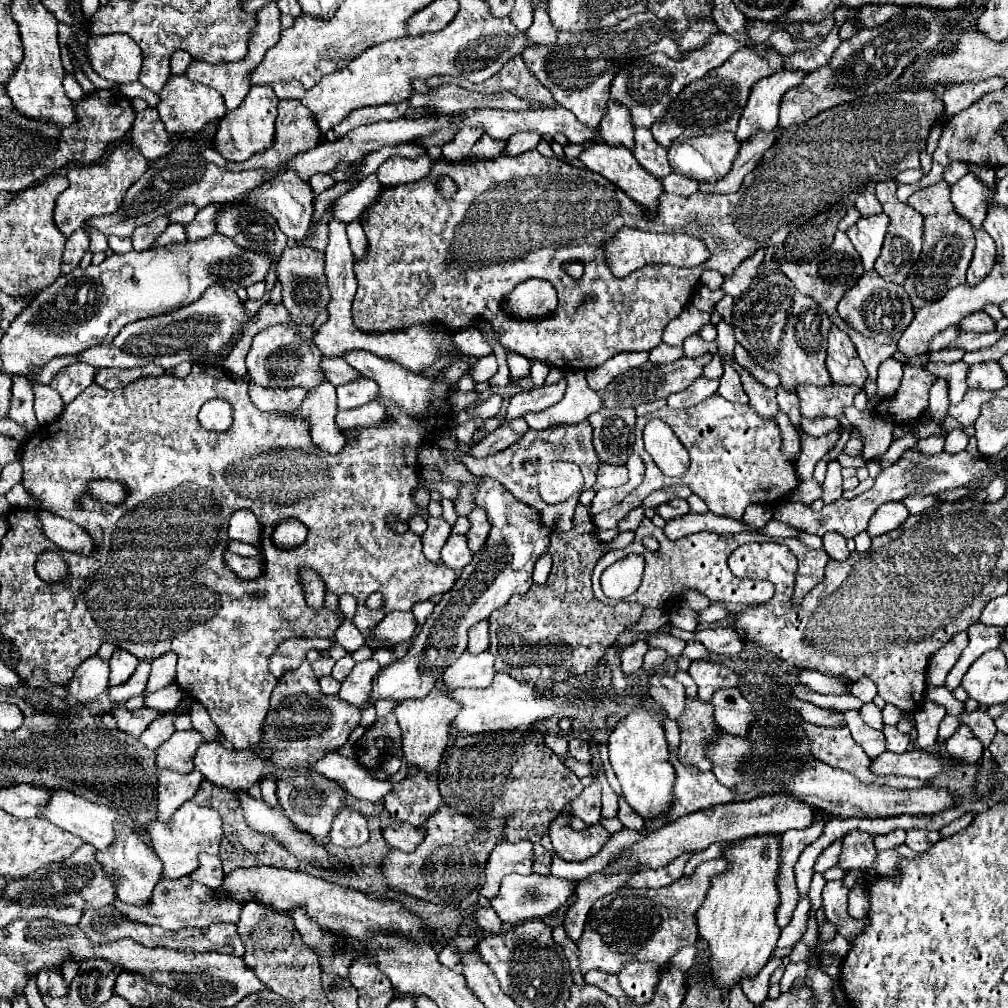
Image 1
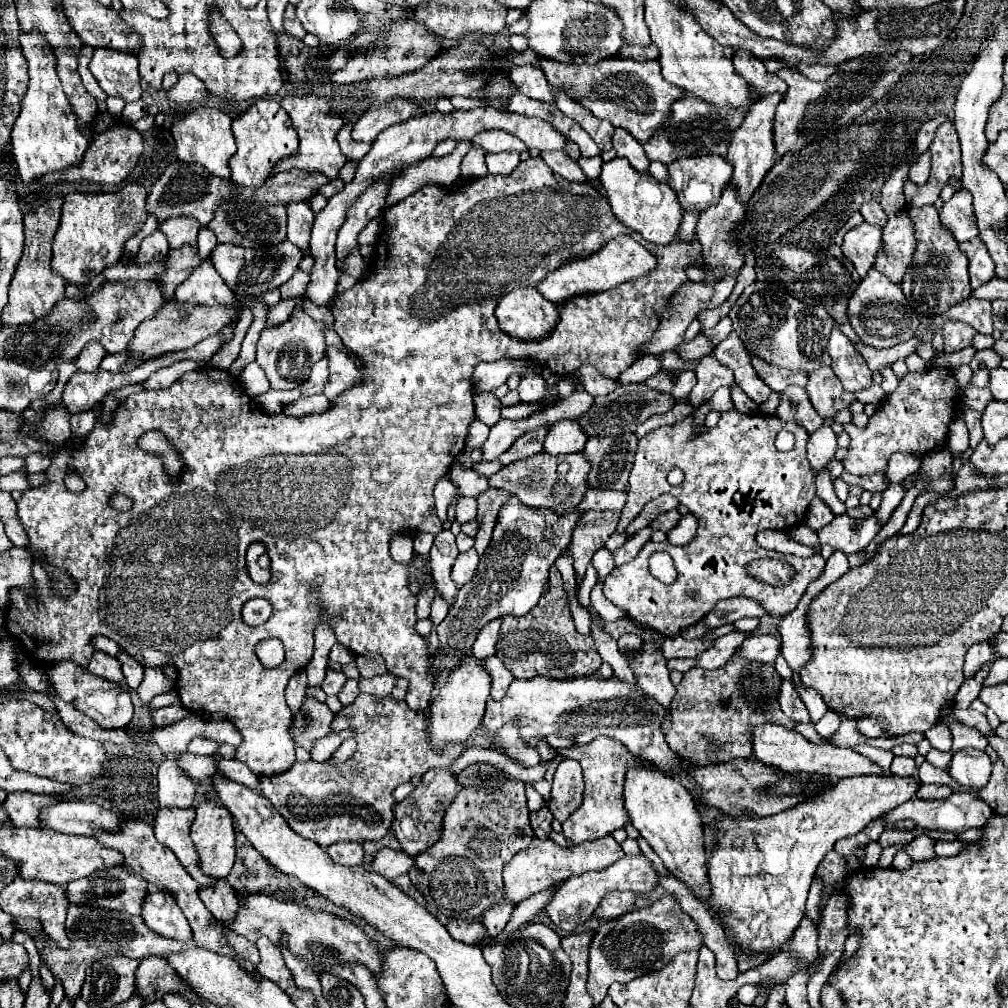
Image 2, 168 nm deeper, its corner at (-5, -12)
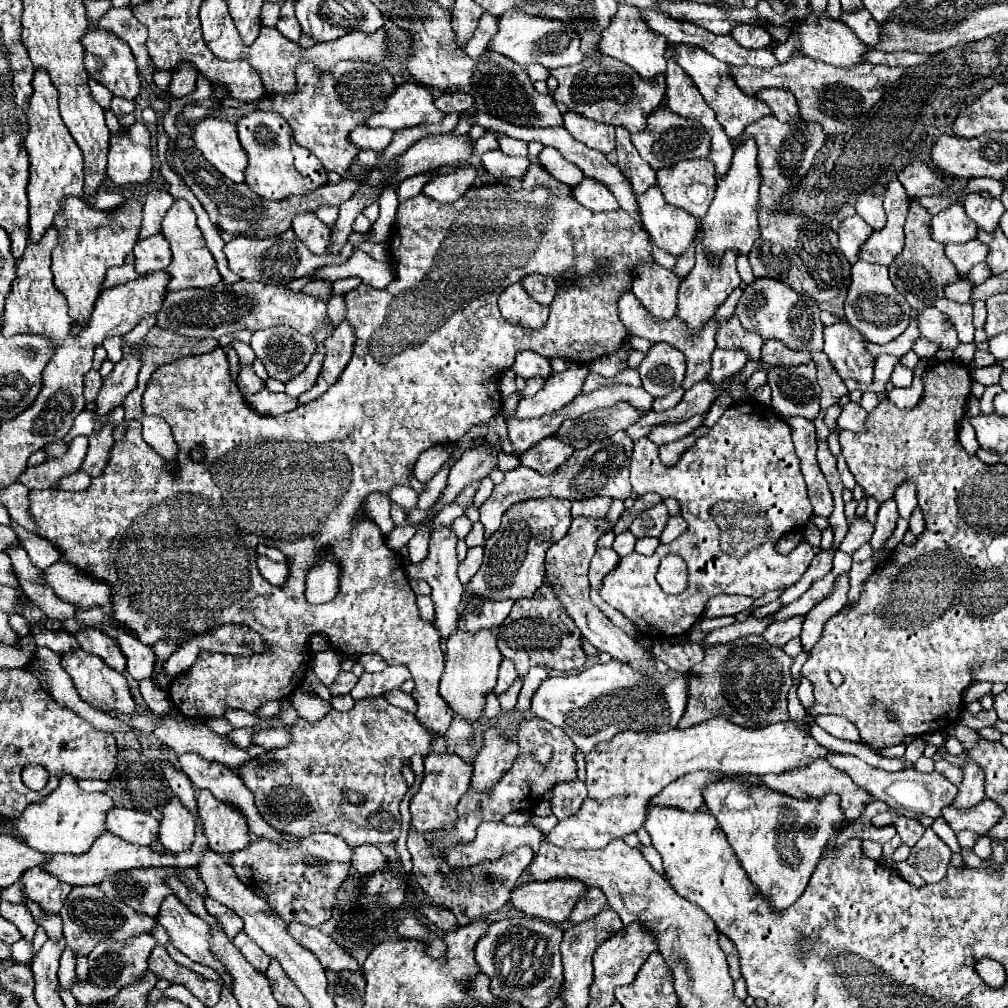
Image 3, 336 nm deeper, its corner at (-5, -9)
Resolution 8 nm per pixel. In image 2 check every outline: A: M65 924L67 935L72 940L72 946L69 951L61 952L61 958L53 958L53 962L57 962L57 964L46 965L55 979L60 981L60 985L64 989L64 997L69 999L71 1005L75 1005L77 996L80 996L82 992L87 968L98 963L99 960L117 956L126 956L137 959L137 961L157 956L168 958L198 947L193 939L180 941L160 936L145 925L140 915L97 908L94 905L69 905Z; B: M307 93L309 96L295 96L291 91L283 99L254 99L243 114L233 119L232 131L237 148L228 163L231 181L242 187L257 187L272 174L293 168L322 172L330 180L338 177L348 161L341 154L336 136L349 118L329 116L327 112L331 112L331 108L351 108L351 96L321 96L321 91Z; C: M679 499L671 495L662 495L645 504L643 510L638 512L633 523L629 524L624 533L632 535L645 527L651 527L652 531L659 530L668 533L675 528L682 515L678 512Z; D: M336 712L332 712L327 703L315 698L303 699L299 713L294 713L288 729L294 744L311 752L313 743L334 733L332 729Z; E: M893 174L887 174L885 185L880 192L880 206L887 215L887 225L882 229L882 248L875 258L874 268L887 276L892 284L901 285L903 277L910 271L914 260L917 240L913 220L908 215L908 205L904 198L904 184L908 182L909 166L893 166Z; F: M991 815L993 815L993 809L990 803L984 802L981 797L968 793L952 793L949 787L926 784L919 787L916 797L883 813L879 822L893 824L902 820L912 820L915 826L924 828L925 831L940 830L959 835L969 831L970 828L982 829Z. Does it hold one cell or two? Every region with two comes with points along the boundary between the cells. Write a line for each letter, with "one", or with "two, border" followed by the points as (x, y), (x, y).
A: one
B: two, border (279, 99), (296, 133), (297, 146), (292, 154), (284, 156), (271, 169), (273, 173)
C: two, border (676, 509), (673, 508), (657, 515), (648, 524), (649, 526)
D: one
E: one
F: two, border (952, 793), (941, 798), (927, 799), (916, 797)

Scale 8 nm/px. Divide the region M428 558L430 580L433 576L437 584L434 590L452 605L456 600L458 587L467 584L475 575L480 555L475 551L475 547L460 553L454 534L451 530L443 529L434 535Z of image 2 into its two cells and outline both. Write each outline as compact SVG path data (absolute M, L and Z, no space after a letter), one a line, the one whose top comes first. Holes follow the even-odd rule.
M441 530L439 534L434 535L434 542L429 551L430 580L435 580L434 590L438 595L442 596L449 605L455 602L458 592L458 587L451 579L450 573L453 563L460 554L456 545L456 537L451 533L451 530Z
M475 547L457 555L450 573L451 579L457 587L467 584L473 578L477 565L479 565L479 560L480 555L475 551Z

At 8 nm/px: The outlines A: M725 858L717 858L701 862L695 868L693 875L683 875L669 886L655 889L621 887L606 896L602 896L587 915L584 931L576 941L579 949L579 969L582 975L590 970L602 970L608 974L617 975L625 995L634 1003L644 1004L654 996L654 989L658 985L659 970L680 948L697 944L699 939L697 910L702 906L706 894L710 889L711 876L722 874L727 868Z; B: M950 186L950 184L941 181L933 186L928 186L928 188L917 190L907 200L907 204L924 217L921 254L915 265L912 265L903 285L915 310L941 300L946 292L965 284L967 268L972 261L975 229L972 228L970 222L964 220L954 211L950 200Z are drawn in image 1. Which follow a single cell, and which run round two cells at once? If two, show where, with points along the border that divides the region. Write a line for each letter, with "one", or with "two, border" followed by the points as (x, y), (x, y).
A: two, border (660, 966), (653, 961), (630, 960), (621, 968), (617, 975)
B: one

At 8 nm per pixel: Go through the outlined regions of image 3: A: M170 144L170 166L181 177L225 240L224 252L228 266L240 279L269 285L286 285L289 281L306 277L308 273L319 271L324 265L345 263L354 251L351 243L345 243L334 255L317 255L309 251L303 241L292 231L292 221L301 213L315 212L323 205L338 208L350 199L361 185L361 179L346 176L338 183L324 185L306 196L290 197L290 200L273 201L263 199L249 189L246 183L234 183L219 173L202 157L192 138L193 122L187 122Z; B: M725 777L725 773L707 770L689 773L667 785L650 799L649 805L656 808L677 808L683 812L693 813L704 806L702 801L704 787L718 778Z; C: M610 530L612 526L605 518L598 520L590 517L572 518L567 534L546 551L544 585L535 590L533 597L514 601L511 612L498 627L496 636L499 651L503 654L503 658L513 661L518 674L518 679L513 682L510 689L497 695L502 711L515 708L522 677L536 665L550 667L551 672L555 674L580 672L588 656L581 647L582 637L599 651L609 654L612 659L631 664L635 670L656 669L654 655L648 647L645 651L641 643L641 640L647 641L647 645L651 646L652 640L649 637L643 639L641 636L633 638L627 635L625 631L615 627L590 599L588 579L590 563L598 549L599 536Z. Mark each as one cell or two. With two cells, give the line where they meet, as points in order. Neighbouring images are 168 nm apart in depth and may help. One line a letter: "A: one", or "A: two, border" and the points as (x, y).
A: two, border (291, 229), (265, 237), (238, 234), (226, 242)
B: one
C: two, border (544, 584), (551, 588), (563, 611), (578, 628), (582, 636)

